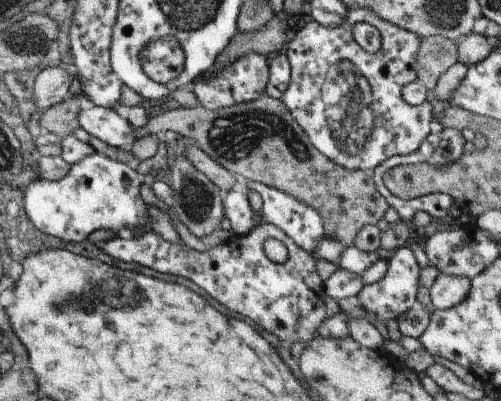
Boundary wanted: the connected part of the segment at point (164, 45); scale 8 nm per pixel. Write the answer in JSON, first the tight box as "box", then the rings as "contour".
{"box":[138,36,186,85],"contour":[[[172,36],[152,40],[150,44],[144,46],[138,58],[141,59],[146,76],[156,84],[162,85],[178,78],[180,72],[184,70],[186,60],[182,46]]]}

